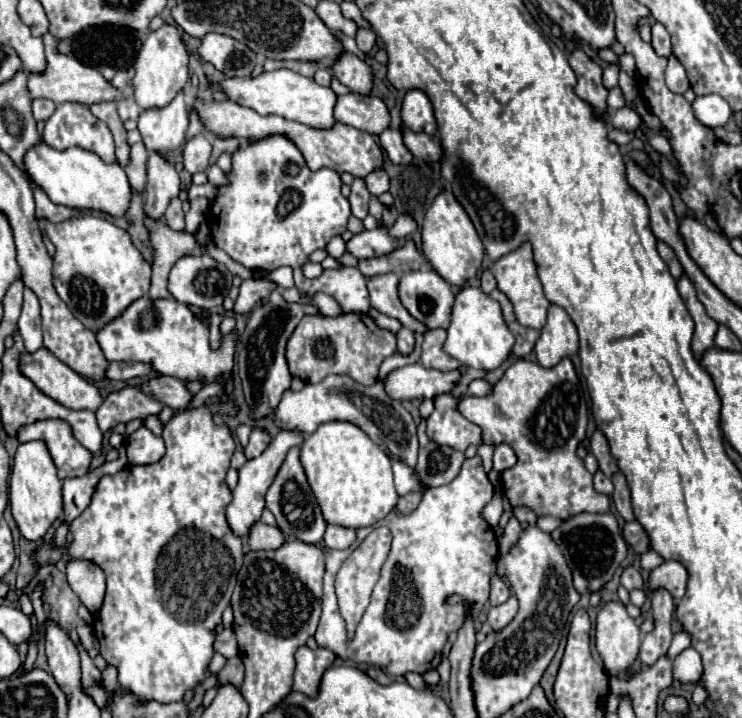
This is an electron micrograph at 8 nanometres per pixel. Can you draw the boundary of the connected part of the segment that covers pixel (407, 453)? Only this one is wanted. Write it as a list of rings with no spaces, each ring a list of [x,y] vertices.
[[[327,376],[319,384],[305,384],[301,392],[287,390],[283,394],[281,404],[275,410],[273,416],[275,424],[283,430],[297,430],[301,434],[311,434],[317,430],[319,424],[331,422],[331,420],[347,420],[351,424],[357,424],[371,440],[385,450],[385,454],[391,460],[401,460],[407,466],[415,468],[417,464],[417,430],[411,414],[401,406],[401,402],[391,400],[383,384],[377,382],[373,386],[363,386],[353,382],[349,376]]]

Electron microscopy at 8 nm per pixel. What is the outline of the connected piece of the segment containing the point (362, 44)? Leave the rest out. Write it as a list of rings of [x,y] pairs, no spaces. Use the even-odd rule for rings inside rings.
[[[359,28],[355,40],[357,40],[357,46],[363,54],[369,54],[371,48],[375,46],[375,34],[371,30],[365,30],[365,28]]]

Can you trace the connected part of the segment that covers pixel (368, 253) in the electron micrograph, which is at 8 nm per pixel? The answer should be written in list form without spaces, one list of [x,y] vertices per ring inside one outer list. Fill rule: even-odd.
[[[387,228],[365,230],[361,234],[355,234],[347,242],[347,252],[351,252],[357,260],[385,256],[391,254],[395,248],[397,248],[397,240],[389,234]]]

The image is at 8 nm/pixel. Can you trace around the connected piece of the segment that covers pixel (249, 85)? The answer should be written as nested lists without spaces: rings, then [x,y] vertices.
[[[203,62],[205,66],[205,76],[207,82],[211,86],[219,86],[219,90],[233,102],[253,108],[255,112],[267,116],[267,114],[275,114],[275,116],[283,116],[287,120],[295,120],[301,124],[307,124],[311,128],[331,128],[335,124],[333,118],[333,106],[335,106],[335,92],[331,88],[319,86],[313,80],[289,70],[289,68],[281,68],[281,70],[273,70],[273,72],[263,72],[255,78],[243,76],[243,78],[231,78],[231,76],[223,76],[223,72],[219,72],[215,66]]]

